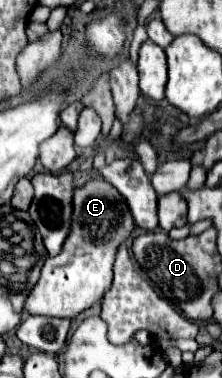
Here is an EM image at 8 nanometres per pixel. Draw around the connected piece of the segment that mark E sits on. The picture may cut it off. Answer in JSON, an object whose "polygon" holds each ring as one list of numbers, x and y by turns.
{"polygon":[[92,179,74,193,72,231,64,249,56,257,48,257,38,283,32,287,24,311,28,315,46,317,76,317,84,309,102,299,112,283,112,263,120,243,128,239,134,229,134,219,122,195,104,179]]}

